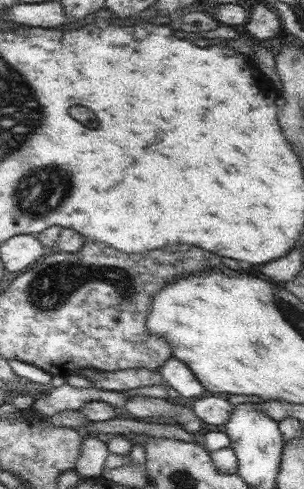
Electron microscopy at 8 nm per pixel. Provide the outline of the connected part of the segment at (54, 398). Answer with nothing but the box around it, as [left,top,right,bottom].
[33,383,128,419]

